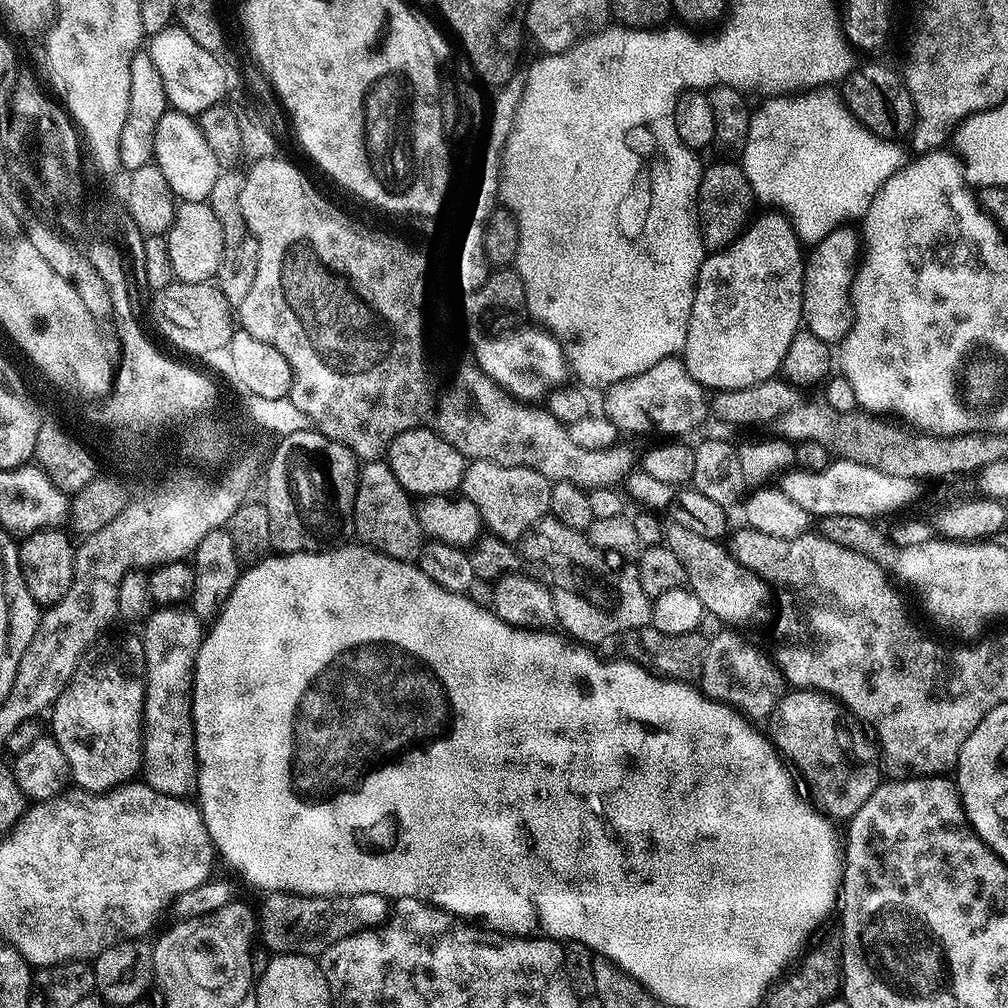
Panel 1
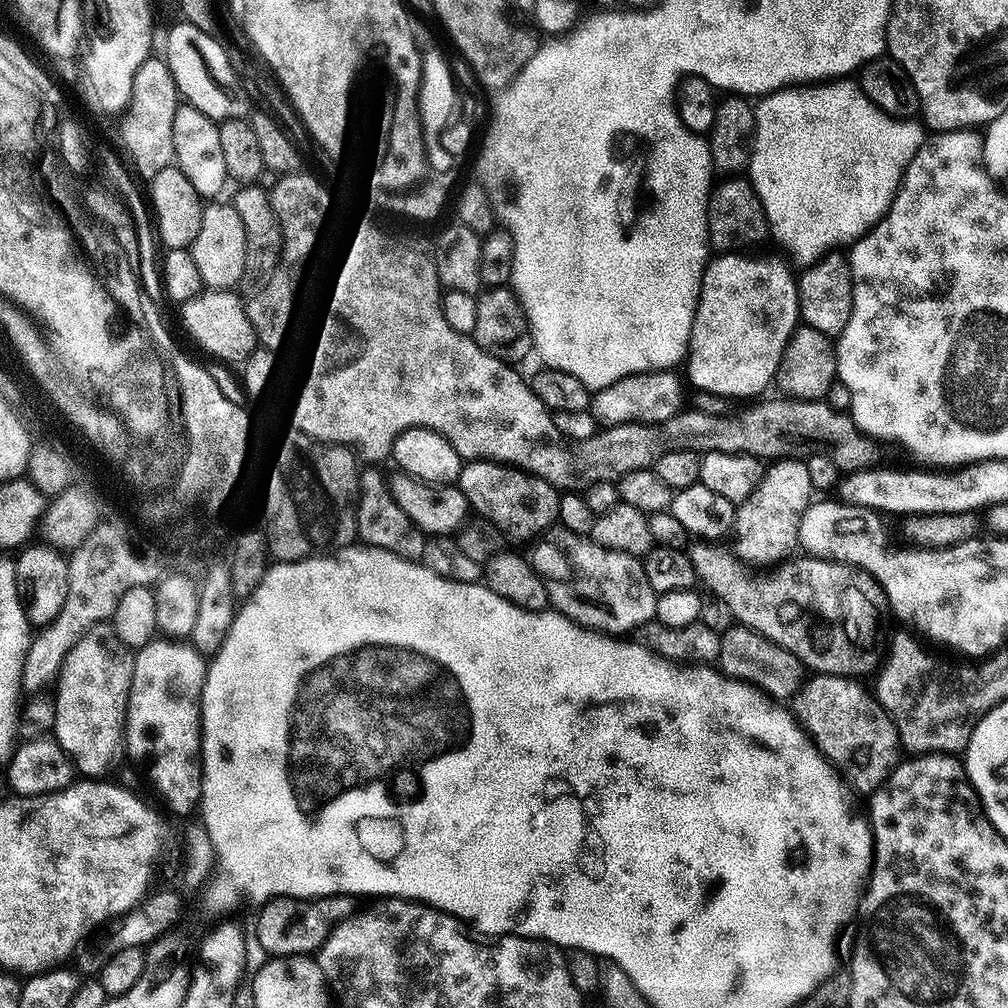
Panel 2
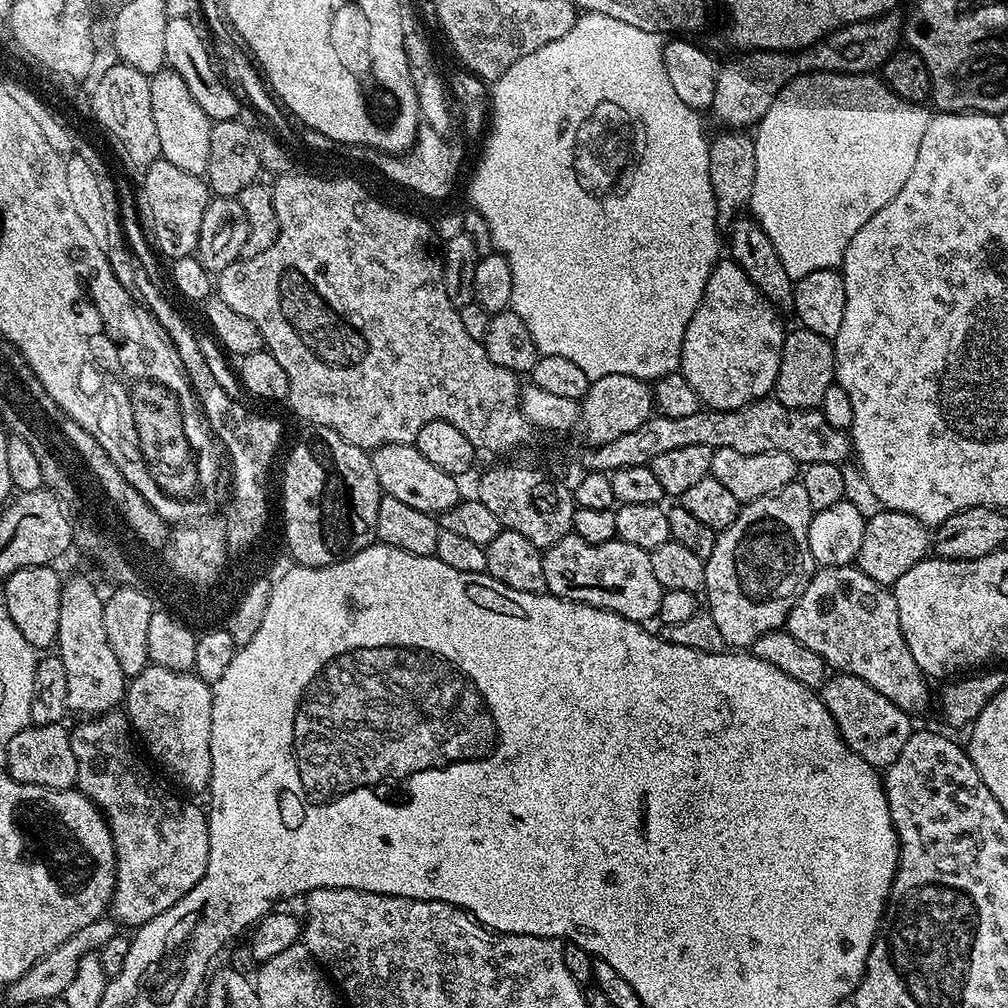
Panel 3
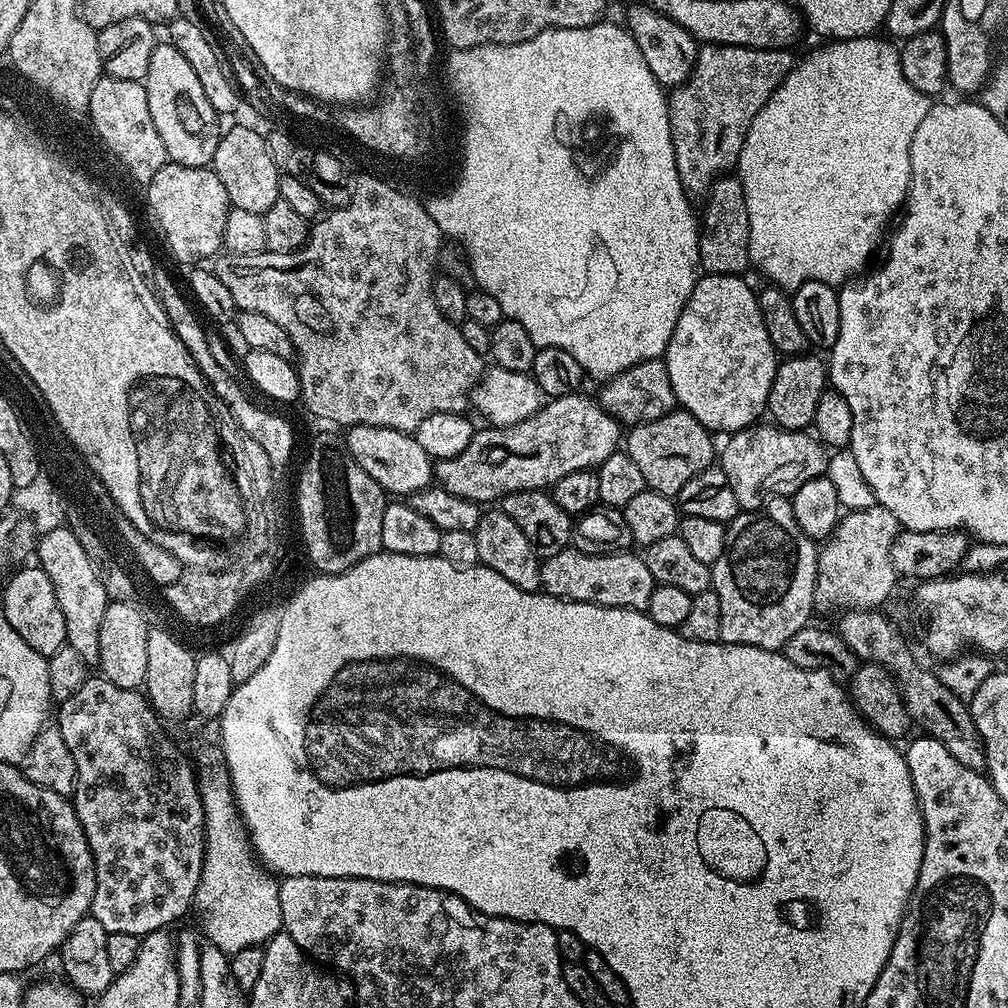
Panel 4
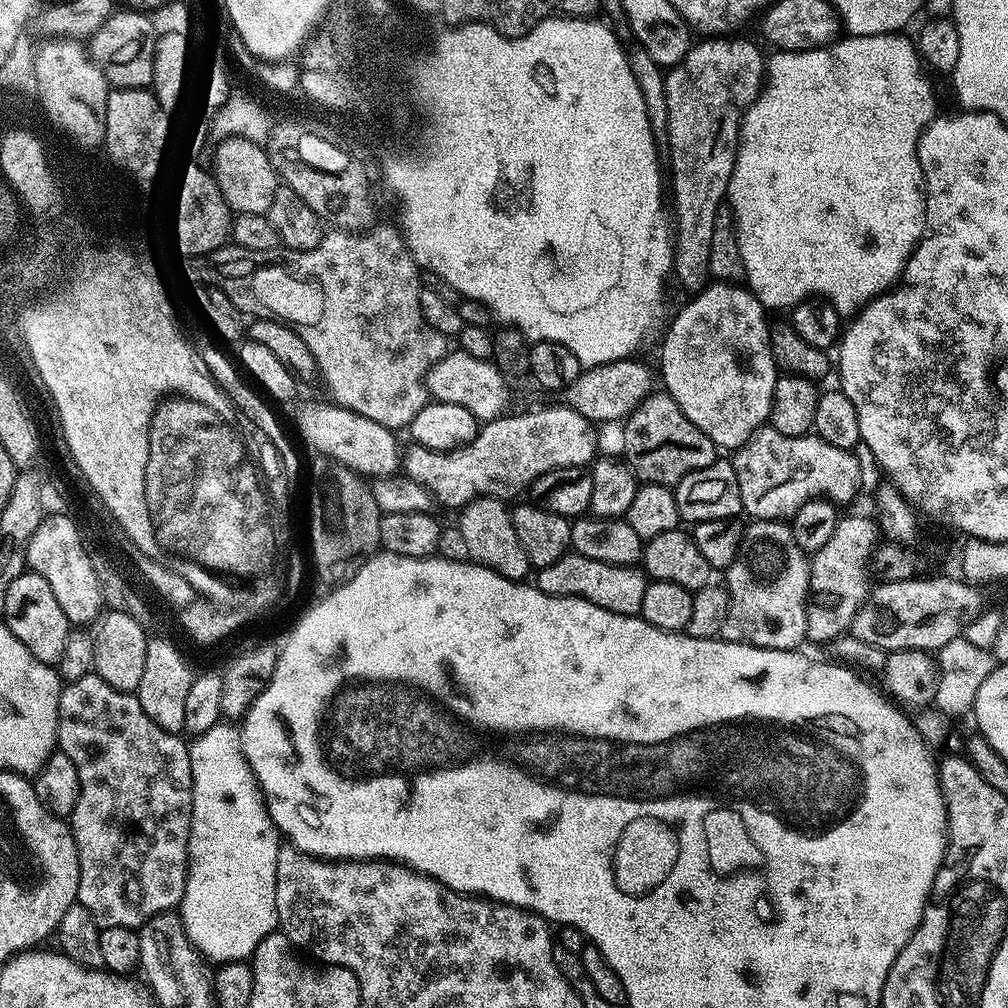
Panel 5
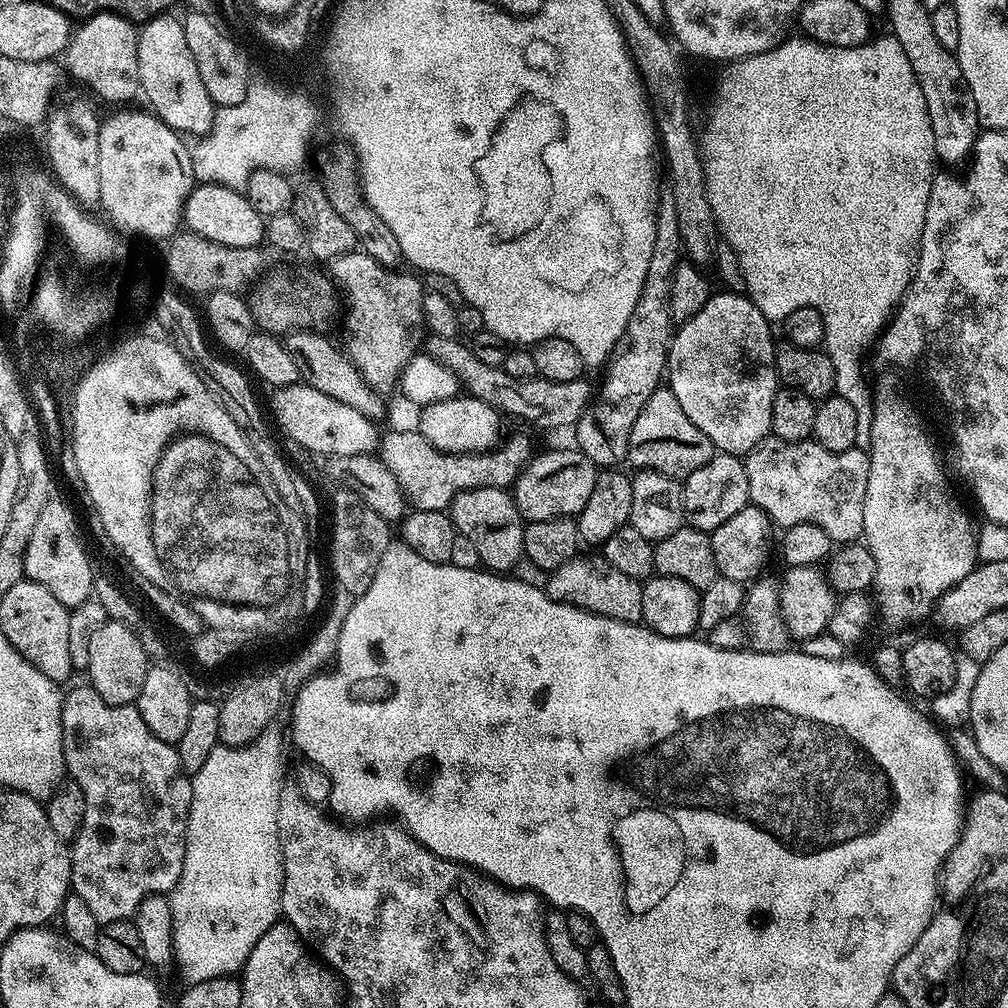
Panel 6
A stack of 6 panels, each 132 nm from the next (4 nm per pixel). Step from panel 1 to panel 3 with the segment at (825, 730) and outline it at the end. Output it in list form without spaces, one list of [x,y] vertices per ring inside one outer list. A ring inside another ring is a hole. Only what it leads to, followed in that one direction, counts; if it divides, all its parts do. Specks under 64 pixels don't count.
[[[833,675],[824,681],[818,695],[826,710],[830,710],[846,746],[878,770],[886,770],[892,765],[913,734],[911,715],[890,702],[890,698],[878,694],[878,690],[874,690],[874,686],[867,684],[861,676]]]

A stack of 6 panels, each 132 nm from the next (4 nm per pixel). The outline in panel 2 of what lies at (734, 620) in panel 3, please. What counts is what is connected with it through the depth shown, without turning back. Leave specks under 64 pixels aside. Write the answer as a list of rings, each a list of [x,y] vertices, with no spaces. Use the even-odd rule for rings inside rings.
[[[803,459],[777,460],[767,465],[764,477],[760,479],[759,486],[738,505],[736,509],[736,548],[734,555],[737,560],[745,565],[750,564],[776,564],[787,561],[792,551],[797,551],[800,539],[798,538],[798,526],[802,522],[802,514],[813,503],[814,489],[810,482],[810,470]]]

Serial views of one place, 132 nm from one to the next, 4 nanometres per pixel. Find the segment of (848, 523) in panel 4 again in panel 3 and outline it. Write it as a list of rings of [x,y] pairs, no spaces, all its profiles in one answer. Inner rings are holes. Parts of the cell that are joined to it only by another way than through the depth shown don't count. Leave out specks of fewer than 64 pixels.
[[[883,510],[864,521],[864,537],[854,561],[874,582],[885,586],[895,586],[898,578],[910,570],[918,561],[925,559],[930,552],[930,528],[918,518],[905,512]]]

